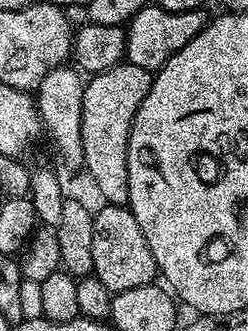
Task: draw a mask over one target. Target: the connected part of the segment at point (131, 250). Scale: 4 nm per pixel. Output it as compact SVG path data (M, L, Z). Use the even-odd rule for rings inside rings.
M99 205L99 210L93 211L94 223L92 224L92 264L94 265L93 277L108 288L111 295L128 292L128 288L144 288L151 285L159 277L158 265L152 256L152 248L148 248L148 240L144 240L144 232L140 232L140 224L136 224L136 216L126 206Z

